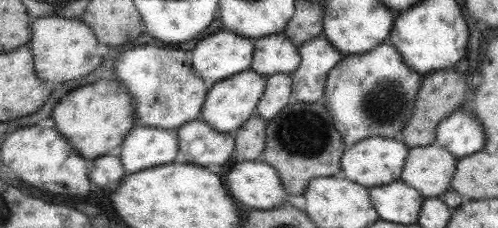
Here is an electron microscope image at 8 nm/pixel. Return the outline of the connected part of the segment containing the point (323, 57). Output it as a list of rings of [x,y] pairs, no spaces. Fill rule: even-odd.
[[[320,35],[303,42],[298,48],[299,63],[289,74],[291,98],[304,104],[321,100],[326,73],[343,57]]]

